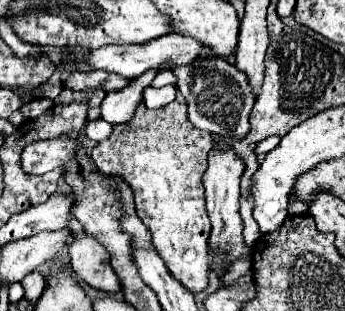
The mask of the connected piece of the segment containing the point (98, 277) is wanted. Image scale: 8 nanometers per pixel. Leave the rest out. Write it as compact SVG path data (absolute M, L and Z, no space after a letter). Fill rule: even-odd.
M73 232L73 242L69 244L69 258L73 272L89 286L103 292L121 290L119 278L109 264L107 250L97 242L97 238L85 232Z

